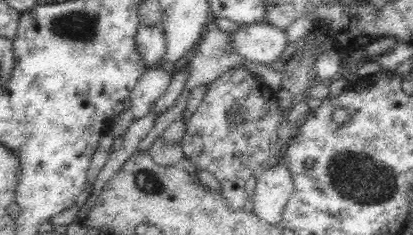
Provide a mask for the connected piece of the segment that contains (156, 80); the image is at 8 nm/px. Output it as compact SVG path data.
M162 68L147 69L130 94L130 109L135 118L142 118L155 109L156 101L168 89L172 74Z

